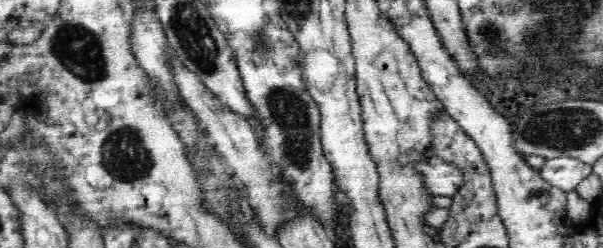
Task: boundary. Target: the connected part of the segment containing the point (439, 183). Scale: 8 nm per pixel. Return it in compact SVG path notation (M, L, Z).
M435 156L418 160L414 169L420 172L426 189L433 195L452 197L463 185L462 170Z

